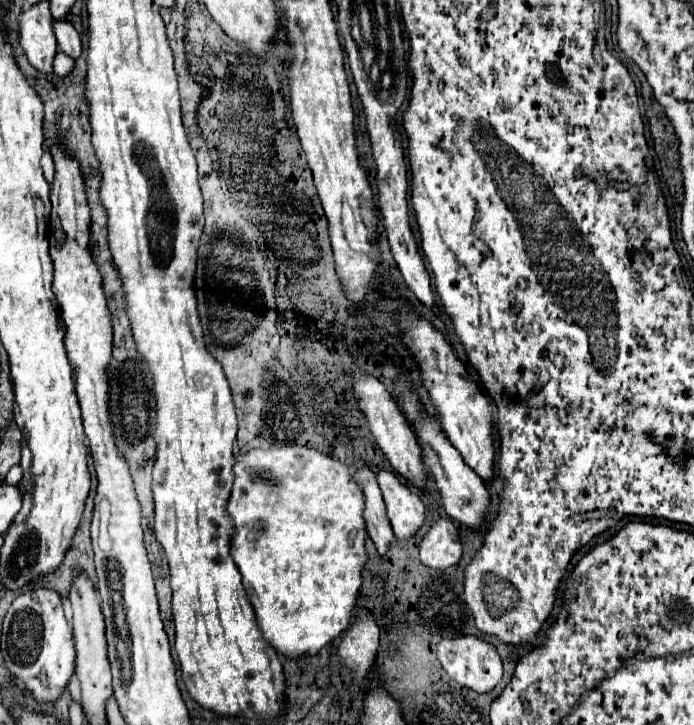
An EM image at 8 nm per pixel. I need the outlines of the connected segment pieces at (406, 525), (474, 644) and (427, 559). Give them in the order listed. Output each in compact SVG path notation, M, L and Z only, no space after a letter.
M381 470L377 474L377 482L383 492L395 538L403 540L413 536L425 522L425 504L421 502L419 494L411 486L405 486L399 476L389 470Z
M445 636L437 646L437 656L445 672L451 676L451 680L479 694L493 690L503 676L503 664L497 648L491 642L477 636L455 636L455 638Z
M439 516L419 544L421 562L435 570L445 570L461 560L459 532L451 518Z

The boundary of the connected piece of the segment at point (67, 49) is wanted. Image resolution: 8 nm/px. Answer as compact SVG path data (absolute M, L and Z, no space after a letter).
M53 20L53 30L55 30L55 36L57 36L59 48L67 56L71 56L73 60L77 60L79 54L81 54L81 38L79 38L77 30L73 28L73 24L67 22L67 20L63 20L63 22L55 22Z

